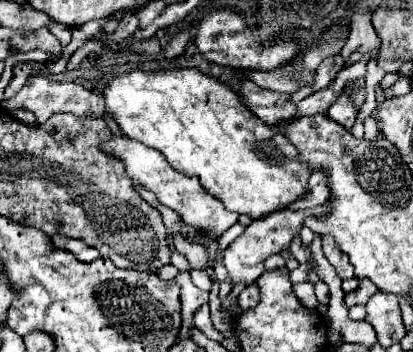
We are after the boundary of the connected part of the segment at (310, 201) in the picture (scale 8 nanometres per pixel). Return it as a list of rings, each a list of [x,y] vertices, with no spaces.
[[[313,172],[309,176],[309,192],[305,194],[305,198],[291,202],[287,208],[291,208],[291,210],[297,210],[299,206],[315,208],[315,206],[325,204],[327,198],[329,198],[329,188],[327,188],[327,182],[325,182],[325,174],[323,172]]]

